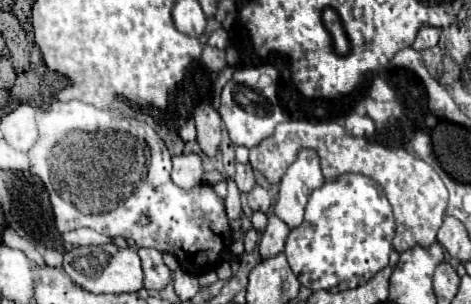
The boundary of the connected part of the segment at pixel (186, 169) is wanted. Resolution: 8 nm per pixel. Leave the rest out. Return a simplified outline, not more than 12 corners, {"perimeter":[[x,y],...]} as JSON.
{"perimeter":[[203,154],[173,156],[171,180],[193,188],[203,180]]}

